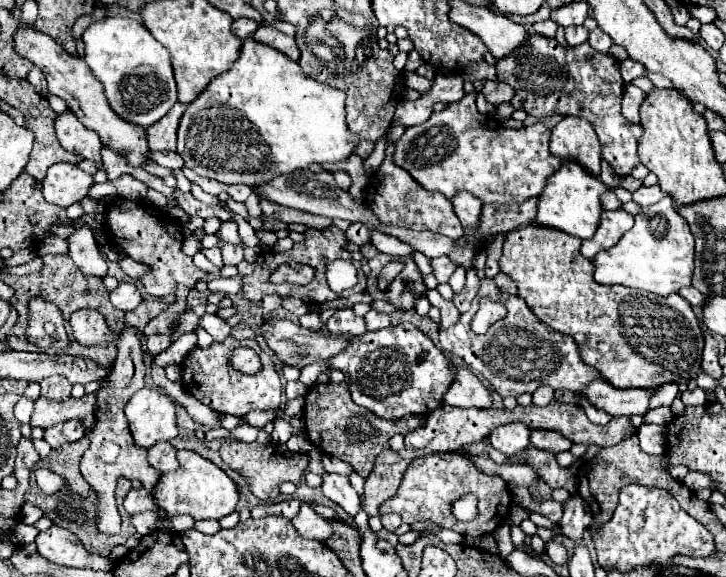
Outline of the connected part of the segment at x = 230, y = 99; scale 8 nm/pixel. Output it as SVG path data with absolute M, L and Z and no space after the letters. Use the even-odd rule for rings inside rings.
M248 38L244 40L234 66L230 66L228 72L216 76L202 90L202 94L186 106L176 132L176 152L184 158L184 164L200 176L224 184L248 186L264 184L276 176L302 170L312 162L338 162L348 158L358 144L356 134L352 134L346 126L344 102L346 94L306 76L298 62L292 62L286 54L264 46L254 38Z

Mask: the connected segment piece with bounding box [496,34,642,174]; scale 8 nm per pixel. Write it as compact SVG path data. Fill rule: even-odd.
M532 34L528 48L520 56L516 56L514 50L508 58L496 60L496 74L500 82L514 88L514 98L510 100L514 110L524 110L536 118L578 114L594 126L602 146L602 160L606 160L616 174L630 174L638 164L636 146L642 136L642 126L632 124L620 112L624 80L620 76L620 62L614 56L594 50L588 42L564 48L556 38Z

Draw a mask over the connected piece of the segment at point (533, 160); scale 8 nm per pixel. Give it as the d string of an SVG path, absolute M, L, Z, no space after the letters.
M474 90L472 94L466 94L458 102L448 104L444 112L432 114L424 124L406 128L402 138L396 142L396 154L394 154L396 166L404 168L426 190L440 192L446 198L452 198L460 190L474 194L482 202L498 202L498 204L526 202L530 198L536 198L542 192L546 180L562 164L560 158L552 156L548 150L550 130L542 122L522 126L520 130L510 130L500 124L492 128L492 120L488 116L482 116L476 110L476 96L478 96L478 90Z

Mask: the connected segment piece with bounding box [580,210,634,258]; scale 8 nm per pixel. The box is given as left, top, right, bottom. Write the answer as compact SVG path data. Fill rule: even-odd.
M604 210L604 218L600 218L600 230L592 236L592 240L582 242L580 254L586 258L594 258L598 252L614 246L634 224L634 216L624 210L608 212Z

